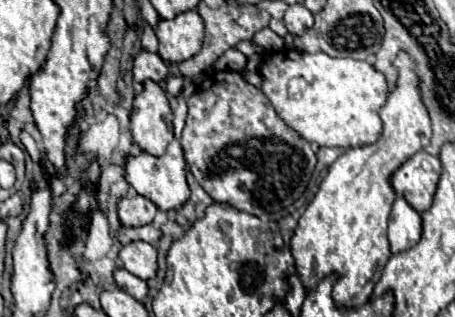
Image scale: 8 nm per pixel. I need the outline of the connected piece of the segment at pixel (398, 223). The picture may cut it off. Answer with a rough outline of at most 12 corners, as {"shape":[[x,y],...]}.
{"shape":[[404,198],[390,212],[392,254],[416,246],[422,216]]}

